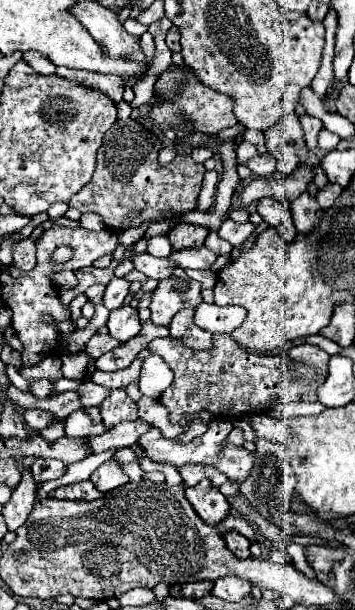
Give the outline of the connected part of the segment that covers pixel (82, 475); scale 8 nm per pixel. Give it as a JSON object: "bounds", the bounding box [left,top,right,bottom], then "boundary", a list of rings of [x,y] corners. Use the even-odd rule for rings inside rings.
{"bounds":[38,450,114,497],"boundary":[[[106,450],[101,453],[91,454],[85,459],[69,465],[65,474],[59,479],[50,480],[48,483],[42,483],[38,489],[38,497],[48,497],[50,489],[56,487],[89,480],[92,473],[104,462],[110,460],[114,450]]]}

